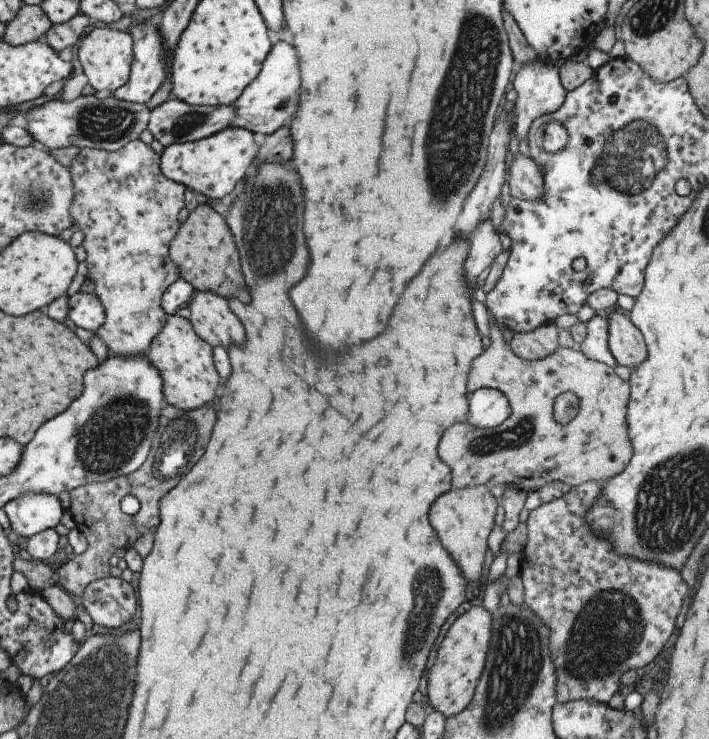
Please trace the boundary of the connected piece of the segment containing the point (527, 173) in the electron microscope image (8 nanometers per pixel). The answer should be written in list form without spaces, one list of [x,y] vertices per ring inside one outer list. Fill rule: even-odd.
[[[519,152],[509,169],[510,178],[507,180],[512,198],[533,201],[545,196],[543,177],[532,158]]]

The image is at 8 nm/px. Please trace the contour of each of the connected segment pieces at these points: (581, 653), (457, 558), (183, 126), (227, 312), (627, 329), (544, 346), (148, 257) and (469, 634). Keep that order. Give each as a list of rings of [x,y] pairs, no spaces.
[[[587,482],[572,487],[564,496],[551,500],[546,504],[541,504],[538,508],[530,511],[527,526],[527,541],[523,548],[521,565],[519,567],[520,575],[523,580],[524,601],[542,620],[549,626],[551,638],[551,655],[555,667],[557,668],[557,702],[565,703],[568,701],[577,701],[580,699],[596,699],[607,703],[612,696],[621,688],[622,675],[629,670],[637,670],[648,666],[650,662],[662,652],[666,642],[670,640],[674,628],[676,628],[676,616],[682,610],[684,598],[688,594],[688,584],[680,576],[681,571],[665,564],[660,564],[648,559],[633,557],[630,555],[621,555],[615,551],[613,542],[608,537],[596,535],[597,532],[587,523],[586,513],[592,507],[602,494],[603,488],[600,483]]]
[[[474,485],[442,494],[430,508],[430,524],[438,532],[442,546],[460,567],[467,584],[478,580],[482,574],[482,564],[488,550],[488,535],[495,525],[497,506],[489,486]]]
[[[172,97],[150,111],[147,129],[166,148],[174,143],[182,144],[197,141],[230,127],[235,119],[236,111],[234,103],[217,107],[212,105],[191,105]]]
[[[196,290],[188,307],[191,312],[188,319],[202,340],[213,347],[218,344],[242,344],[244,328],[222,295],[208,290]]]
[[[619,308],[605,314],[609,320],[607,341],[612,356],[618,365],[634,370],[642,364],[642,360],[646,360],[646,344],[640,330]]]
[[[552,323],[542,325],[531,333],[516,333],[509,347],[520,358],[527,361],[539,361],[558,350],[559,331]]]
[[[139,138],[129,142],[124,148],[117,151],[105,151],[102,149],[91,149],[84,147],[78,152],[78,155],[71,164],[67,166],[71,179],[73,182],[73,199],[71,200],[71,207],[69,213],[71,216],[70,229],[73,231],[80,231],[83,234],[82,246],[86,250],[86,264],[88,266],[87,278],[94,282],[96,289],[93,293],[100,302],[104,305],[105,323],[96,331],[101,338],[104,346],[108,348],[109,354],[128,355],[133,357],[146,356],[152,341],[158,333],[162,330],[165,322],[168,319],[167,312],[162,308],[161,298],[165,288],[168,288],[175,280],[181,278],[179,268],[170,260],[169,246],[170,241],[178,232],[181,223],[178,221],[178,212],[182,210],[184,204],[184,192],[186,187],[183,184],[178,184],[169,178],[166,178],[160,170],[160,155],[154,152],[150,145],[145,144]]]
[[[482,605],[473,606],[456,618],[454,624],[450,626],[446,638],[440,644],[438,652],[438,662],[432,670],[430,676],[430,694],[426,696],[426,706],[428,709],[438,711],[446,718],[458,714],[468,706],[468,702],[474,696],[476,680],[482,672],[484,658],[488,652],[491,631],[492,616]]]

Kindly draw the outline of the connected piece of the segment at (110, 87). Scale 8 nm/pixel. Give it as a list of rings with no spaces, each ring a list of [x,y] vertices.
[[[94,28],[82,38],[78,48],[78,60],[90,86],[102,94],[112,94],[126,84],[131,73],[133,59],[133,40],[130,32],[112,28]]]

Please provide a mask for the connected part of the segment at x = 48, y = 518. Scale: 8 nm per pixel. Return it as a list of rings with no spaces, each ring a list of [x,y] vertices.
[[[31,492],[16,497],[3,506],[11,524],[10,536],[19,547],[25,540],[61,522],[64,507],[59,495]]]

